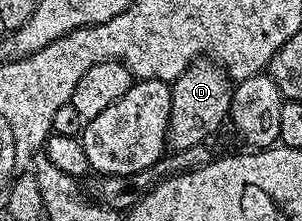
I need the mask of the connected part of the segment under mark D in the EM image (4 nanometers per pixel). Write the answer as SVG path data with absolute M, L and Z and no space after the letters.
M209 57L197 58L192 65L172 83L172 112L166 133L171 151L187 150L201 146L227 121L230 113L232 79L217 62Z

